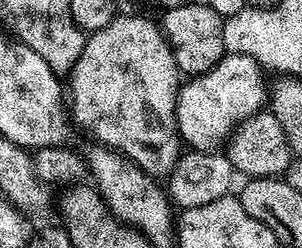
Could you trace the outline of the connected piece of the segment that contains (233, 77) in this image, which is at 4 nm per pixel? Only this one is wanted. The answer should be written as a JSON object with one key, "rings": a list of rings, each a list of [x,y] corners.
{"rings":[[[230,53],[210,67],[210,71],[189,76],[176,95],[176,130],[180,132],[181,142],[197,153],[219,150],[243,122],[265,108],[264,73],[250,55]]]}

